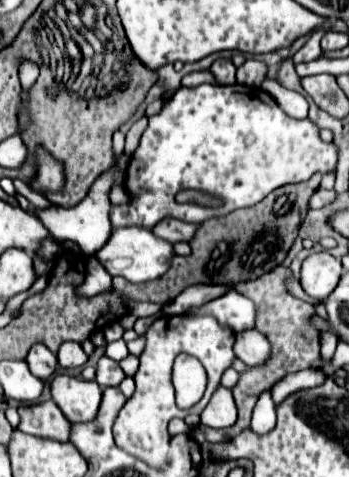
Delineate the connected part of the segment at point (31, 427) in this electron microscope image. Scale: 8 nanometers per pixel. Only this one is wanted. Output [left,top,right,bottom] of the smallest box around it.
[19,402,71,442]

